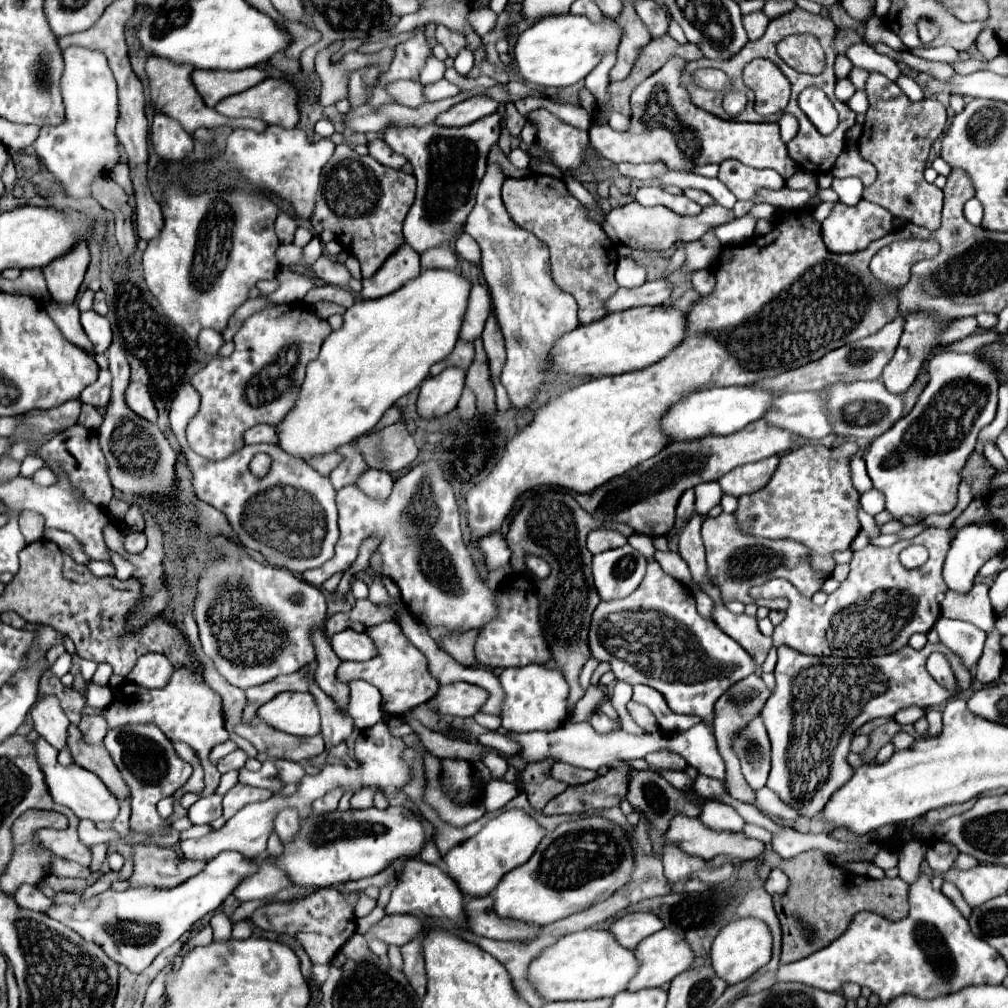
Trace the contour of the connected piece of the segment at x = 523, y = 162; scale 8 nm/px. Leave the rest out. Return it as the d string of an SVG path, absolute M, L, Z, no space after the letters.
M518 147L518 149L512 149L506 157L508 157L508 161L510 161L514 167L520 167L520 169L528 167L528 153L522 151L520 147Z

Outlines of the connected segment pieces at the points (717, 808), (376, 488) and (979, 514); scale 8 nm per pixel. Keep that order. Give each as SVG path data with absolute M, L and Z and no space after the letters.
M714 799L704 801L700 819L708 827L722 829L722 831L742 831L742 827L746 825L746 821L736 813L736 809L724 805L720 801L714 801Z
M366 469L358 481L354 483L364 495L368 495L370 499L378 499L384 501L388 499L392 487L394 487L394 479L390 473L386 471L378 471L378 469Z
M983 498L974 499L963 513L954 521L958 529L964 527L966 523L972 523L983 519L988 514L986 501Z

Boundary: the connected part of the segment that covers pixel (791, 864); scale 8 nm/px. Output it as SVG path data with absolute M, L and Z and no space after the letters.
M820 849L804 851L792 859L782 859L774 851L764 851L764 865L782 867L790 879L790 887L784 893L774 895L774 907L778 919L782 921L782 963L792 963L808 957L810 953L830 945L838 939L856 913L870 911L888 921L900 921L910 911L908 905L908 883L900 877L896 879L870 879L862 875L854 875L838 865L832 865Z

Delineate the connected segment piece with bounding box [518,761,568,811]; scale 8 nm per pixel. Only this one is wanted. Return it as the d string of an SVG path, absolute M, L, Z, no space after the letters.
M540 761L534 765L526 765L526 769L518 773L518 781L536 811L542 811L544 805L552 797L556 797L558 793L562 793L568 787L566 783L550 777L552 765L554 765L554 761Z

